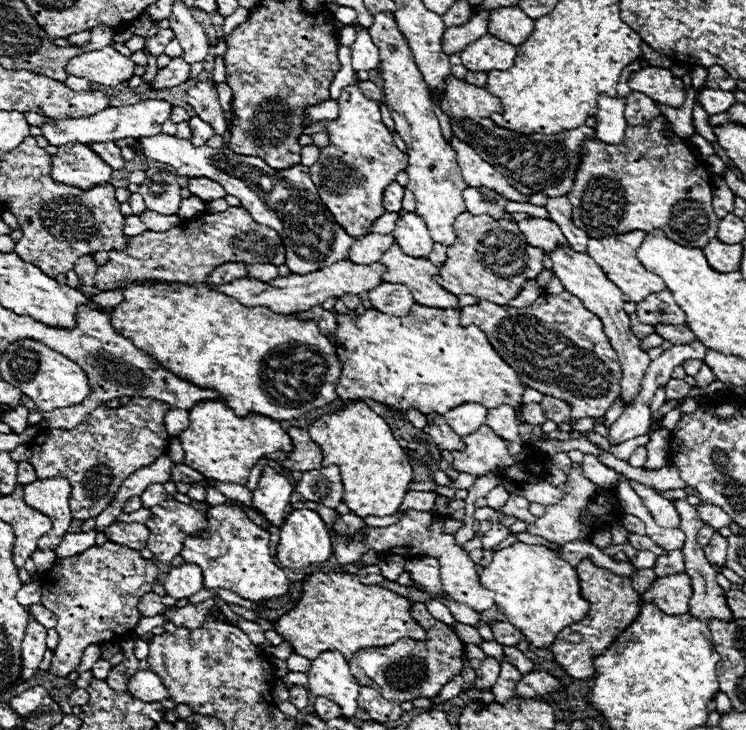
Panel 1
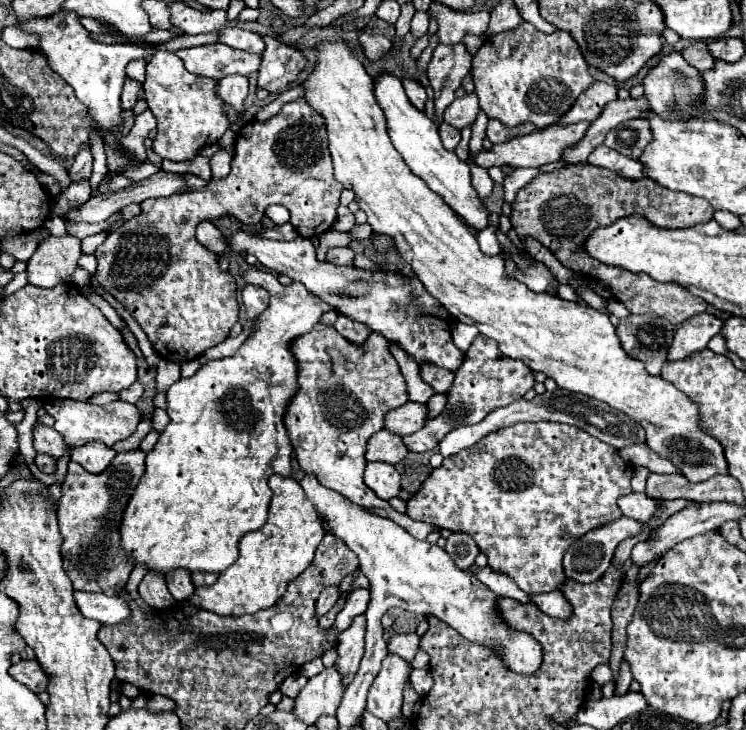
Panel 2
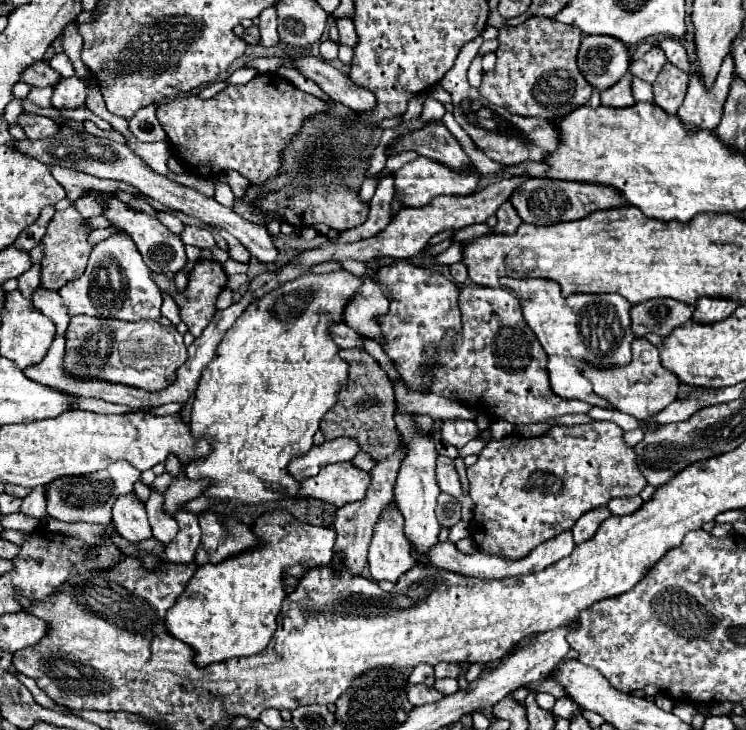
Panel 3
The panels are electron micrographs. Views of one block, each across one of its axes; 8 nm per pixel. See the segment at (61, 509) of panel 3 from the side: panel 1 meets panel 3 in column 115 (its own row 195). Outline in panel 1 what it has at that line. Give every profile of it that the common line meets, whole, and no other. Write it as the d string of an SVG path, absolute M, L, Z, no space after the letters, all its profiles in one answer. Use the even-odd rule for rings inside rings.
M466 188L464 190L464 202L468 212L472 214L488 214L496 220L502 220L506 214L506 204L508 200L504 200L500 194L492 192L490 188Z

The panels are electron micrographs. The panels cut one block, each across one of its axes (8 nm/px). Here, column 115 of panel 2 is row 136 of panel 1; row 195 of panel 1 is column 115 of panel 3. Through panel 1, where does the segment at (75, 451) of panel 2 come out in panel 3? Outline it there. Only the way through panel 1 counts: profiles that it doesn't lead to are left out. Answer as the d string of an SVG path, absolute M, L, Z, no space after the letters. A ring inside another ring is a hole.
M134 492L126 496L118 496L118 500L112 506L112 514L118 534L128 542L138 542L152 536L146 504L138 500Z

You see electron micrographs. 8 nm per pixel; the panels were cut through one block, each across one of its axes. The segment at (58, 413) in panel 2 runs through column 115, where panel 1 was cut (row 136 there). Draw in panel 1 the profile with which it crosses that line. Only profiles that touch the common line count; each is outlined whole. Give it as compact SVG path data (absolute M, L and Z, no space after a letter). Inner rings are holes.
M384 12L376 14L374 24L368 28L368 32L370 32L374 44L380 50L380 66L382 66L382 80L384 80L384 104L388 106L392 120L396 122L396 132L402 136L402 140L408 146L408 168L406 168L408 184L406 184L406 188L416 196L416 214L422 216L424 222L428 224L428 230L430 230L430 236L432 236L434 242L444 244L444 246L452 246L454 240L456 240L452 224L454 224L458 214L466 212L466 206L464 206L464 200L462 200L462 192L466 188L466 182L462 180L460 168L456 164L456 152L452 150L452 146L442 136L442 128L438 124L438 118L432 112L428 86L426 86L426 82L424 82L416 62L414 62L414 56L412 56L412 50L410 50L406 38L402 36L402 32L396 26L394 16L384 14Z

